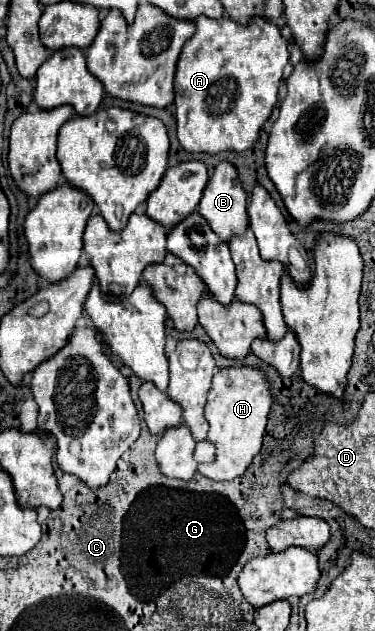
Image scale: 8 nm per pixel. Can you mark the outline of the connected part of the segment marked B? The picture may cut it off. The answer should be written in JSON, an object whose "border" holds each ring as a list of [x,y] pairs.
{"border":[[[223,161],[213,169],[213,175],[203,191],[201,203],[199,203],[199,213],[207,219],[207,223],[211,225],[211,229],[223,239],[229,241],[233,235],[241,235],[245,233],[247,225],[249,225],[249,215],[247,215],[247,193],[239,181],[237,169],[229,163]]]}

